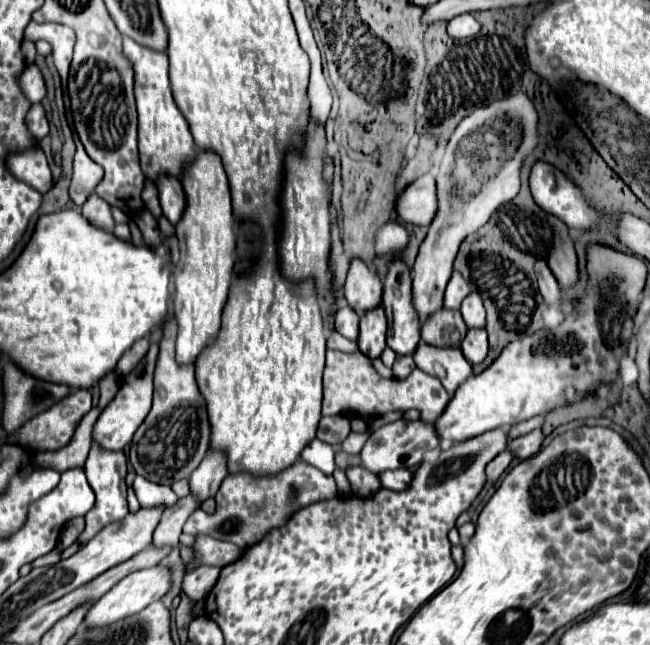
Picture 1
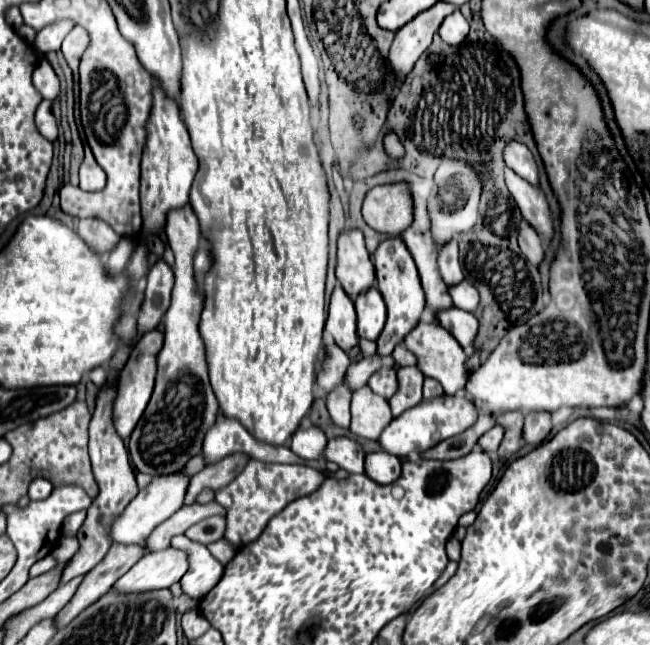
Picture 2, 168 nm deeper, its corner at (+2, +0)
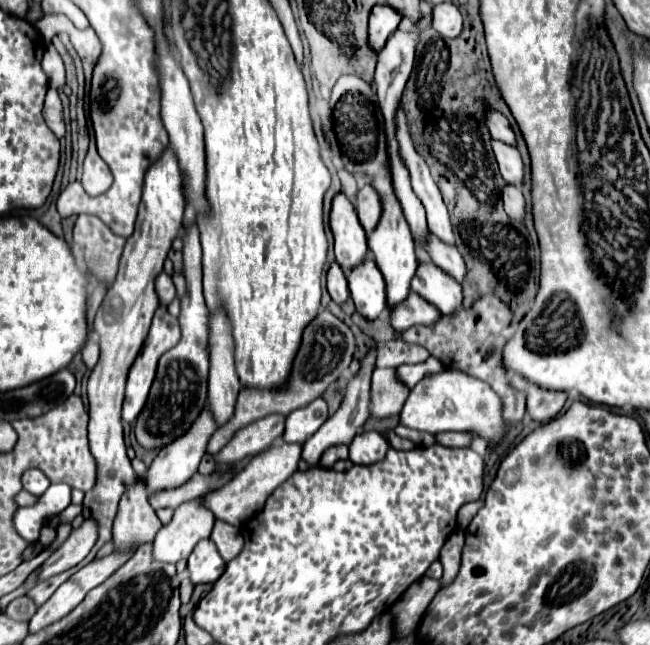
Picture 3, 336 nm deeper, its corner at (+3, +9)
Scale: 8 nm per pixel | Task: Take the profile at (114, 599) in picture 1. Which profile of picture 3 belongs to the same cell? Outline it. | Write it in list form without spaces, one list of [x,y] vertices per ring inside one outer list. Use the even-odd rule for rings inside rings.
[[[200,499],[182,503],[174,511],[172,521],[156,533],[152,557],[160,563],[178,563],[180,559],[188,559],[196,543],[210,537],[212,525],[214,515],[202,507]]]

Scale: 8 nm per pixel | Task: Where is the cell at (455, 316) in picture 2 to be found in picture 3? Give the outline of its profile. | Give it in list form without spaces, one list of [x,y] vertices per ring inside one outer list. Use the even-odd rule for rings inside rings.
[[[420,263],[412,279],[412,291],[436,305],[442,315],[454,315],[462,307],[462,287],[434,263]]]

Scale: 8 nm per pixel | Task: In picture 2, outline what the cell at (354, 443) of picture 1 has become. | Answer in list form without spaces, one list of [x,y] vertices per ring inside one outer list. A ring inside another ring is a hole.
[[[367,384],[353,392],[351,400],[351,434],[357,438],[377,440],[393,420],[389,402],[375,394]]]

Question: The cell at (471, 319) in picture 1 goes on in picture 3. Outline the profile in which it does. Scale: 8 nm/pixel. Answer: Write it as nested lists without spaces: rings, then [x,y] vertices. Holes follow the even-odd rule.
[[[430,233],[426,249],[428,249],[428,255],[430,255],[432,263],[436,263],[436,267],[440,267],[444,273],[452,275],[452,279],[456,279],[458,283],[464,283],[466,263],[464,263],[464,259],[462,259],[462,255],[458,253],[456,247],[444,245],[440,239],[436,239]]]

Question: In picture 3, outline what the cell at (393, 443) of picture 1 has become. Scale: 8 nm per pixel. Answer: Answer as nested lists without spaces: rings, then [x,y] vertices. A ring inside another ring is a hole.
[[[442,371],[416,383],[400,411],[400,425],[432,435],[444,431],[472,431],[480,435],[480,439],[484,439],[490,447],[496,447],[506,431],[500,397],[488,383],[474,379],[462,371]]]

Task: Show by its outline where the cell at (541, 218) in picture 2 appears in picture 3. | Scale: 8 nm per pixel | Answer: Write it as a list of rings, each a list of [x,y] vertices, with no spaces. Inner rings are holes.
[[[492,141],[492,149],[494,149],[494,155],[496,155],[504,181],[508,185],[520,187],[520,183],[524,181],[524,163],[522,163],[522,157],[516,151],[516,147],[504,145],[500,141]]]

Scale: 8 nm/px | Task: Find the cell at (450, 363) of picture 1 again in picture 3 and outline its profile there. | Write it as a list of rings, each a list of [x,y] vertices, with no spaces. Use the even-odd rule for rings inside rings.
[[[410,293],[404,303],[400,303],[392,313],[390,313],[390,323],[392,327],[402,333],[414,325],[432,325],[438,323],[440,311],[426,303],[420,295]]]

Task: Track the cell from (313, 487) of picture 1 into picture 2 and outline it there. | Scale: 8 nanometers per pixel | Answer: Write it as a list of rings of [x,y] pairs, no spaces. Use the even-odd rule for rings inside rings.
[[[211,516],[203,522],[197,522],[193,524],[185,536],[195,540],[195,542],[201,542],[201,544],[211,544],[211,542],[217,542],[219,538],[223,538],[225,534],[225,518],[223,516]]]

